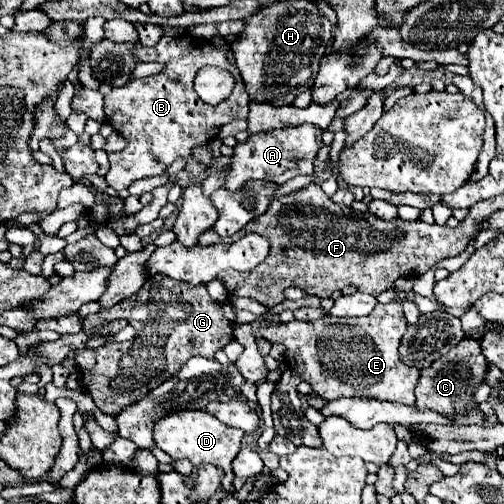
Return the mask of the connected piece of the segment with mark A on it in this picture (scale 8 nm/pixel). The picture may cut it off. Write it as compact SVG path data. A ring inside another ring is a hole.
M303 123L297 127L283 127L265 133L253 133L247 141L237 143L231 155L231 167L227 167L227 189L235 191L249 179L267 179L275 183L287 183L297 175L313 175L313 161L317 159L319 149L323 147L321 141L323 129L311 123Z

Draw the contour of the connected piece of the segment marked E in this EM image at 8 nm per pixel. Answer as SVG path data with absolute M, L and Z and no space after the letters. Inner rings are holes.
M401 301L377 303L373 313L363 319L351 319L349 323L325 325L319 329L319 321L297 321L281 327L265 327L261 335L271 343L285 345L283 363L295 371L301 381L311 383L313 391L323 399L341 397L369 397L379 401L399 401L415 405L415 383L419 369L409 367L399 357L399 343L405 335L407 321L403 317Z

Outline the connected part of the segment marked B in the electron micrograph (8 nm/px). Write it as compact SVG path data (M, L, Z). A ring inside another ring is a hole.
M163 35L157 45L143 47L139 41L135 43L133 51L137 61L157 61L163 65L163 71L151 75L147 79L131 79L123 87L113 87L105 95L105 117L115 127L115 131L123 133L129 127L129 143L119 153L109 153L111 169L105 175L109 187L123 191L129 183L151 177L151 175L165 175L167 167L177 159L187 159L187 171L199 177L205 167L191 159L191 149L203 143L209 143L217 137L219 127L233 119L247 117L249 111L249 95L245 93L245 83L239 75L239 69L227 61L227 49L215 47L207 39L197 39L193 35L169 37ZM203 65L215 65L221 69L231 71L235 77L235 89L231 97L221 101L219 105L207 105L199 99L193 91L193 79Z

